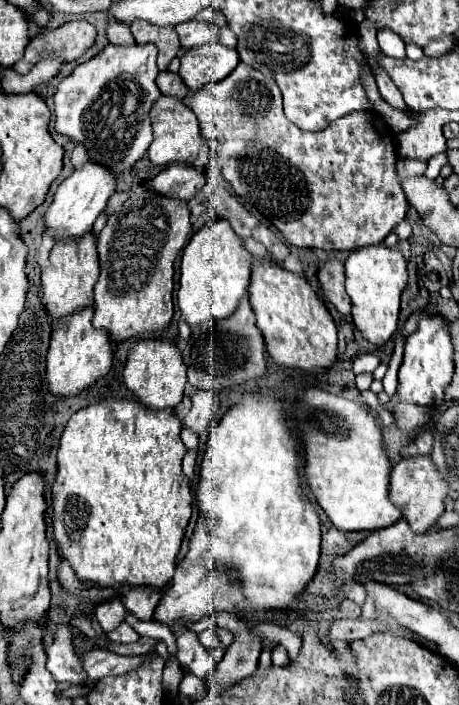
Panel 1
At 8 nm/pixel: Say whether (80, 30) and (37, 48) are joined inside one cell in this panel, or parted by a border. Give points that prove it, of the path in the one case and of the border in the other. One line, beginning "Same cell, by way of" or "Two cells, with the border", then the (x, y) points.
Same cell, by way of (59, 35)

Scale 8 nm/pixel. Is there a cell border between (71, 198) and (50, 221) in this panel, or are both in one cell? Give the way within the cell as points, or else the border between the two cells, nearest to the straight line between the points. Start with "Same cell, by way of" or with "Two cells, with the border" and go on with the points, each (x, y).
Same cell, by way of (57, 207)

